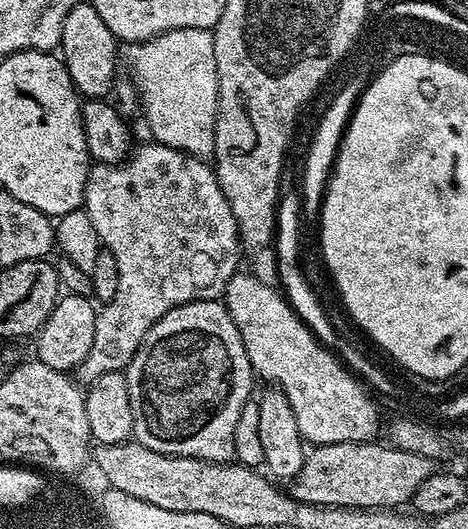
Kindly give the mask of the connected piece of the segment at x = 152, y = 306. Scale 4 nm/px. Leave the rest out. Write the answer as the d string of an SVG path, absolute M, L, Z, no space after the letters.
M149 140L148 145L137 144L132 152L116 165L93 164L88 171L84 204L82 208L90 215L90 223L94 223L94 231L98 231L103 248L114 255L114 263L118 263L118 291L112 301L105 301L99 306L96 322L94 323L94 343L90 346L90 353L86 355L80 365L78 373L85 377L85 382L91 383L107 373L119 373L127 370L128 364L134 359L142 339L174 307L182 307L191 301L220 301L226 291L226 283L241 268L240 249L242 242L238 223L234 219L234 211L230 211L230 203L226 203L226 195L222 195L222 187L216 178L215 168L205 158L195 157L189 153L178 151L174 147L160 145L157 141Z

